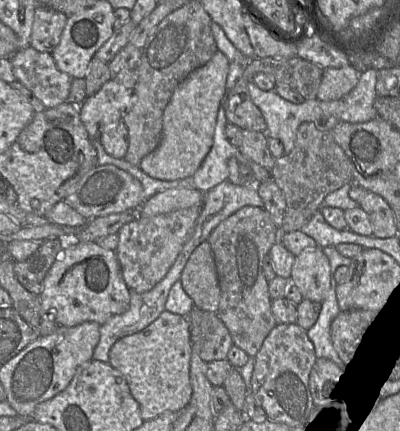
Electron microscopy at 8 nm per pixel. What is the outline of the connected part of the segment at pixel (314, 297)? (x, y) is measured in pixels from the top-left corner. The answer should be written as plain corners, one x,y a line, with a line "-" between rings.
323,248
306,249
295,256
290,281
297,286
304,299
322,304
331,289
330,262

